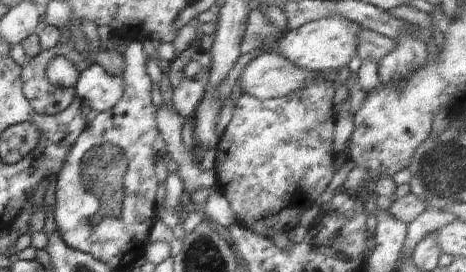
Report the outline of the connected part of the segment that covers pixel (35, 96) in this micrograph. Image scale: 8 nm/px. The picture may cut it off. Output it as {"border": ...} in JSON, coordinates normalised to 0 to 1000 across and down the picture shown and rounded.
{"border":[[[152,114],[150,143],[133,162],[122,165],[107,184],[92,184],[71,217],[45,246],[45,283],[47,283],[47,338],[52,342],[54,364],[64,379],[64,390],[88,423],[120,419],[129,408],[135,408],[142,393],[148,393],[148,382],[157,371],[157,360],[163,353],[163,327],[157,316],[137,324],[135,316],[120,316],[109,305],[99,279],[99,261],[103,243],[109,232],[112,217],[139,213],[146,217],[159,243],[161,254],[167,254],[170,268],[185,257],[200,228],[191,217],[182,217],[185,202],[170,202],[150,162],[152,151]]]}

